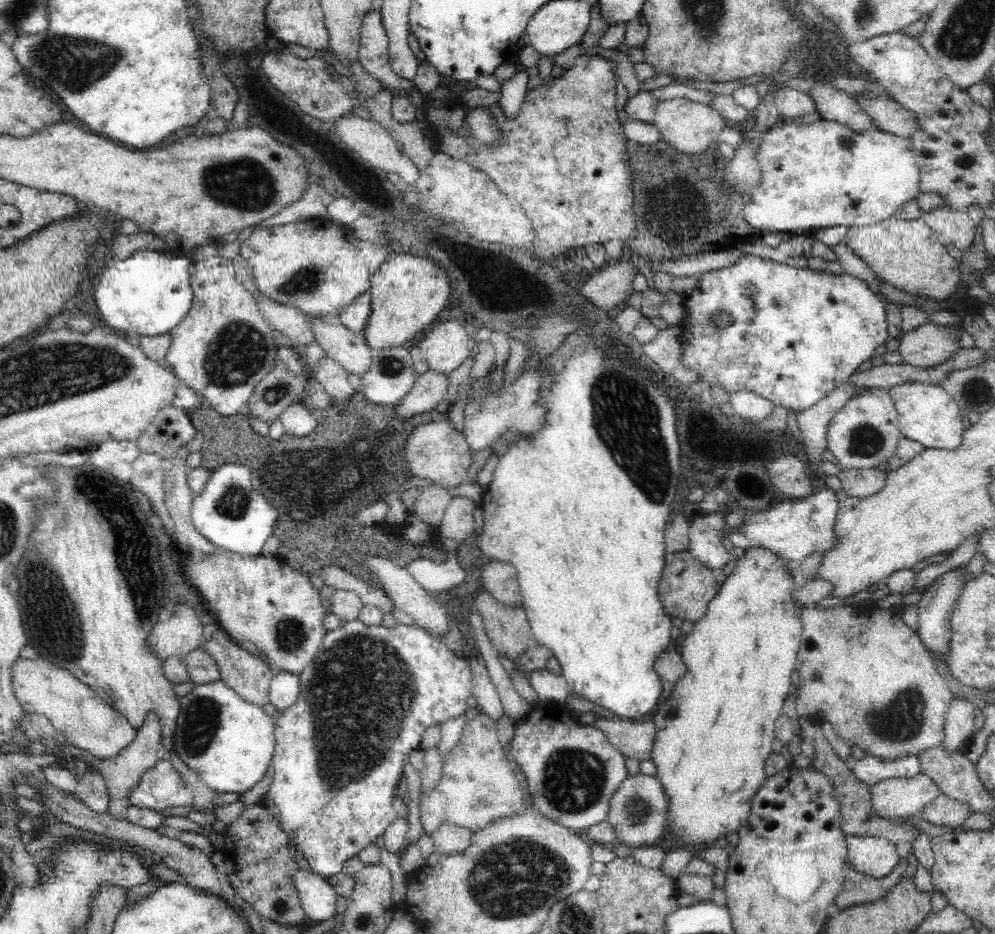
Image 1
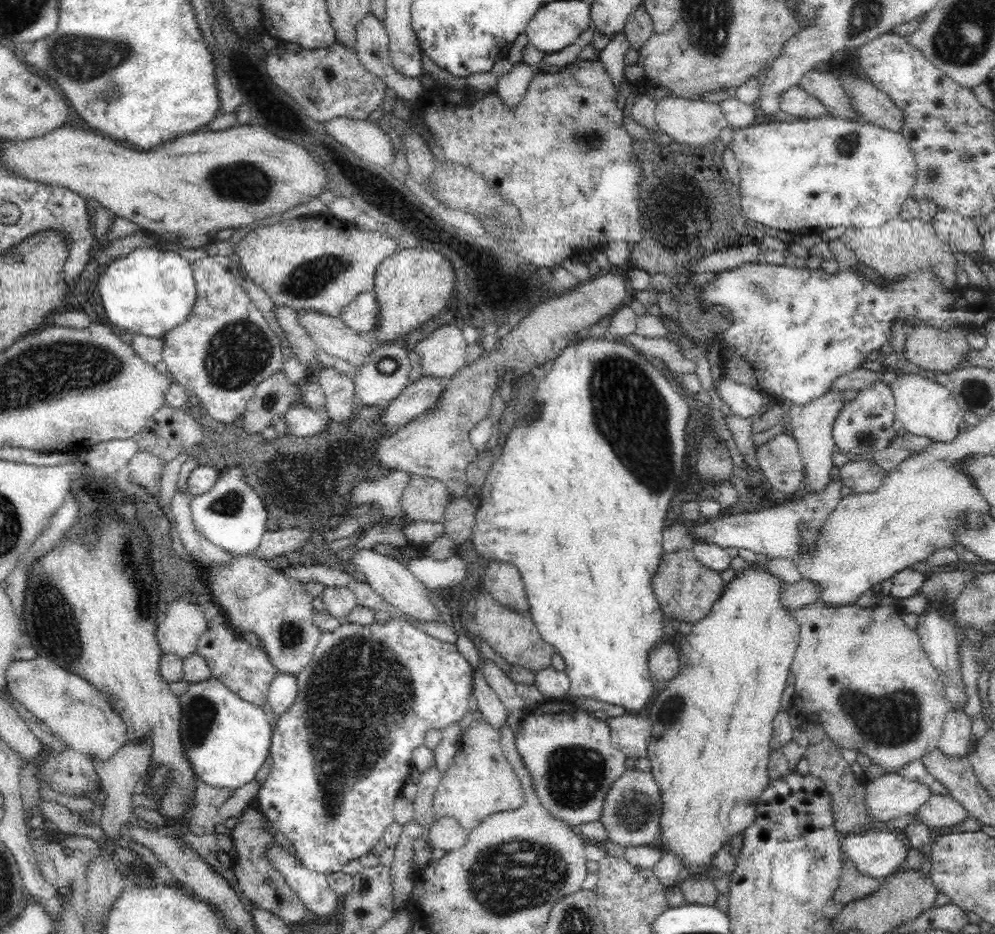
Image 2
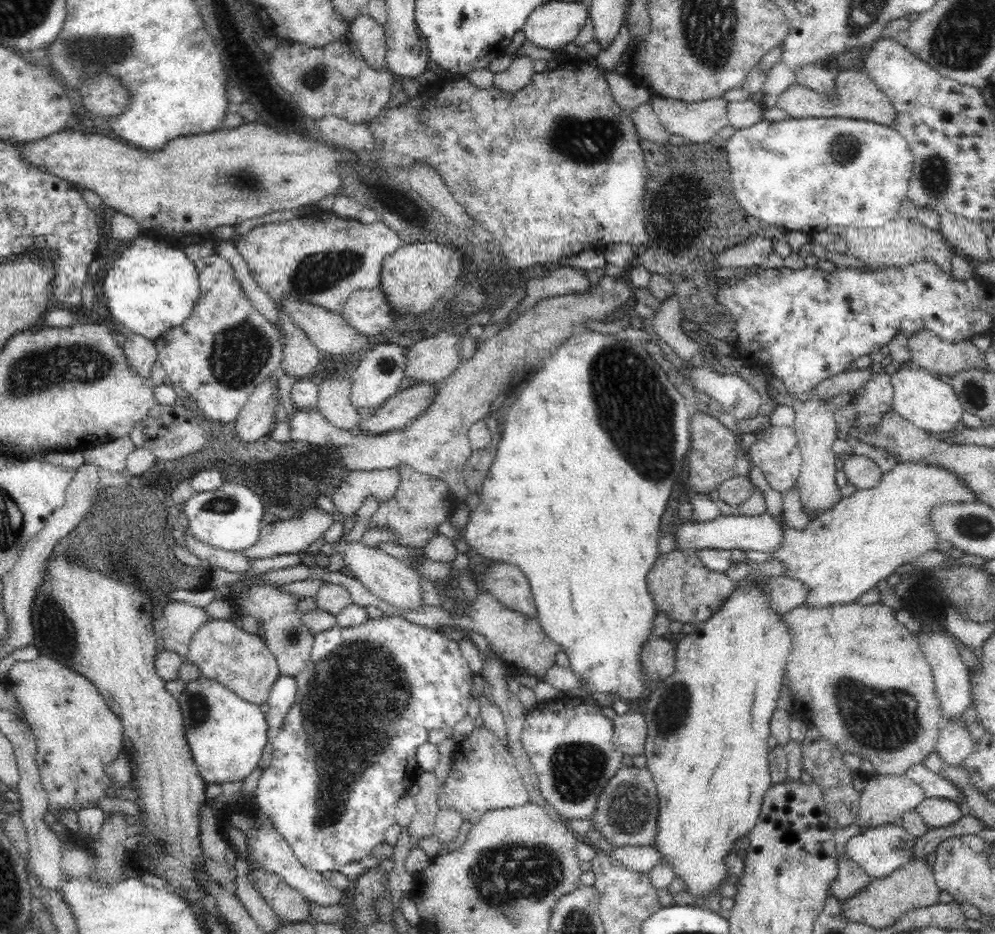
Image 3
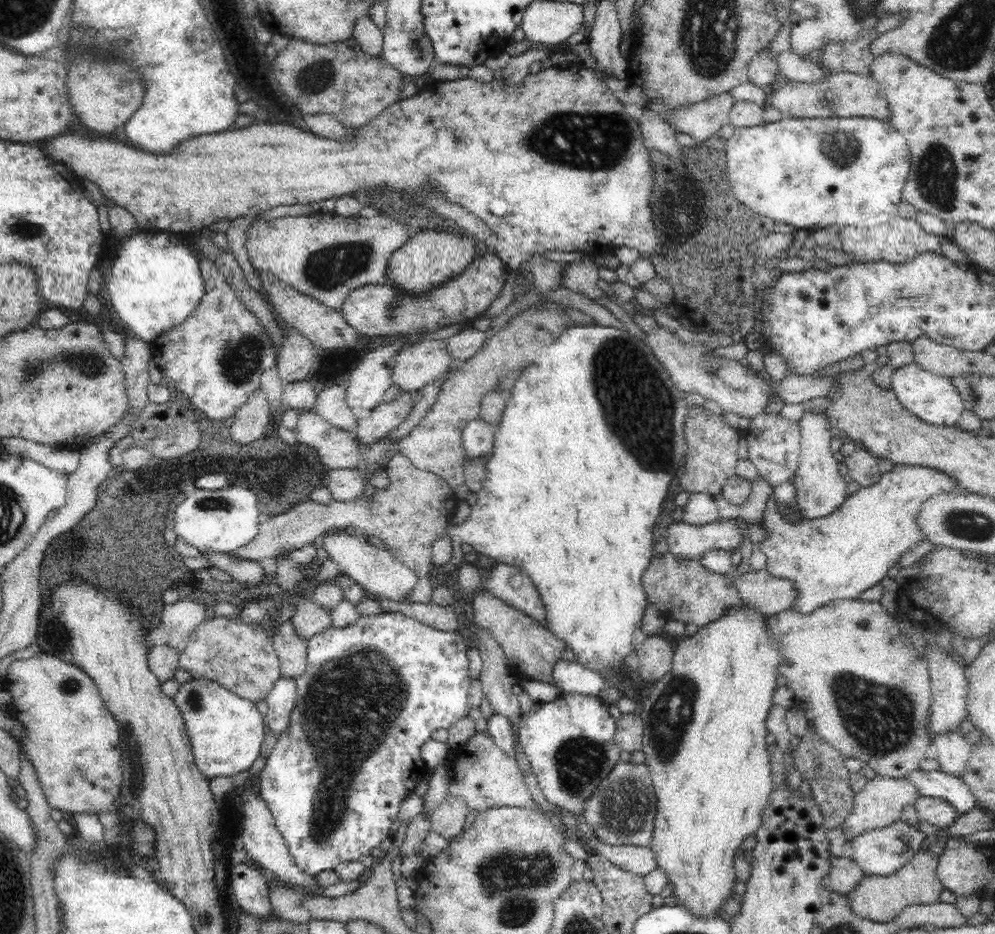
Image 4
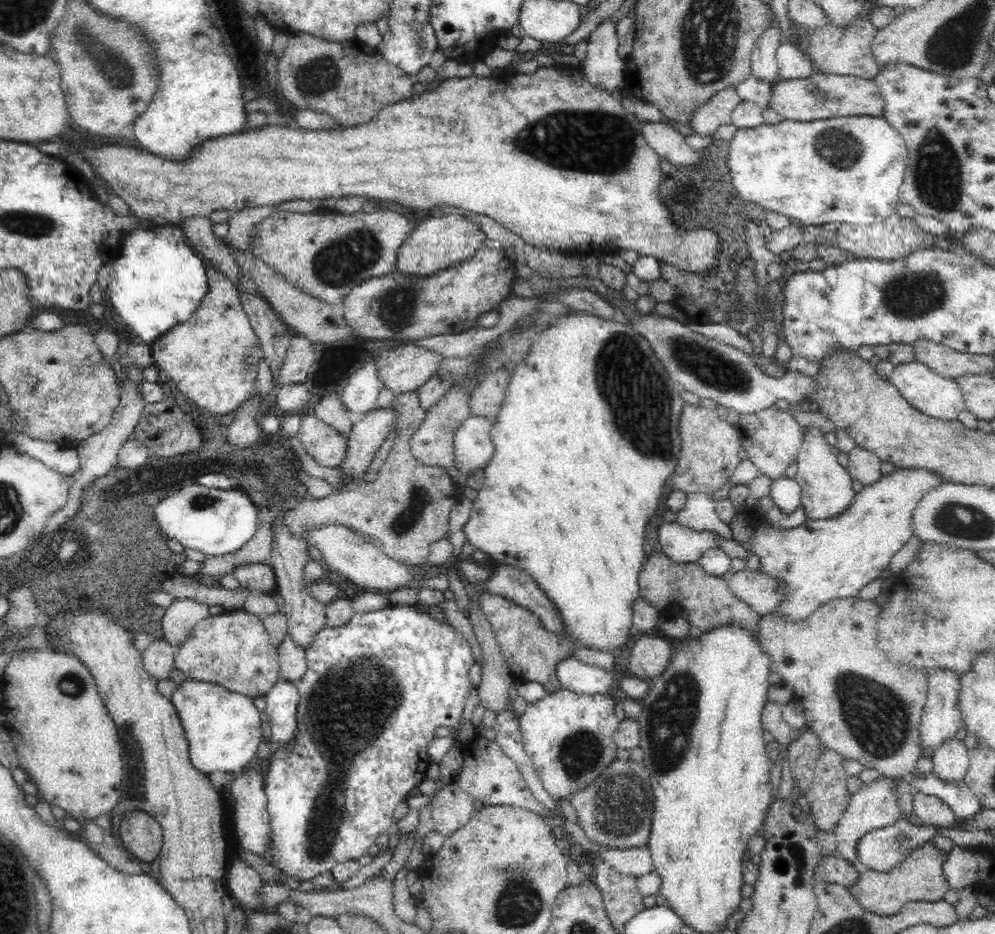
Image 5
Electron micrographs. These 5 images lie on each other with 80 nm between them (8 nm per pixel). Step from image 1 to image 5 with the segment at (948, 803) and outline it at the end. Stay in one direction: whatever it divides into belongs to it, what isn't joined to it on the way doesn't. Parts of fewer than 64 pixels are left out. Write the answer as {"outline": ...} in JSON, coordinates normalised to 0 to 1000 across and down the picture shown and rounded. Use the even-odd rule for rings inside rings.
{"outline":[[[925,848],[918,849],[918,869],[930,883],[935,885],[955,887],[962,881],[961,872],[954,861],[940,852]]]}

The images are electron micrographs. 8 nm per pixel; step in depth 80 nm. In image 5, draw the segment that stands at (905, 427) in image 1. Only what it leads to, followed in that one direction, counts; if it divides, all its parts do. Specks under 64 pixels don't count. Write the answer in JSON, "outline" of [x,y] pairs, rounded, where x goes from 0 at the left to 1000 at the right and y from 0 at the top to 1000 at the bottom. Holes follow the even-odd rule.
{"outline":[[[919,385],[903,391],[897,395],[892,408],[903,416],[905,423],[915,431],[915,435],[933,446],[946,451],[961,451],[965,441],[970,438],[967,419],[961,407],[947,405],[926,388]]]}

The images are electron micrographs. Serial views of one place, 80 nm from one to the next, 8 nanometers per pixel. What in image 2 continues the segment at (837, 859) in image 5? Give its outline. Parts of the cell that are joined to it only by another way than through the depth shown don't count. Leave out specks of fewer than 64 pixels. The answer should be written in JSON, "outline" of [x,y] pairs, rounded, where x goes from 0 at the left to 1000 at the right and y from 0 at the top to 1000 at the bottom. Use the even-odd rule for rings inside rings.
{"outline":[[[848,916],[846,922],[847,935],[836,961],[837,966],[851,969],[859,964],[864,964],[878,957],[885,952],[885,946],[889,945],[888,941],[879,941],[875,938],[866,936],[860,930],[860,926],[854,920]]]}

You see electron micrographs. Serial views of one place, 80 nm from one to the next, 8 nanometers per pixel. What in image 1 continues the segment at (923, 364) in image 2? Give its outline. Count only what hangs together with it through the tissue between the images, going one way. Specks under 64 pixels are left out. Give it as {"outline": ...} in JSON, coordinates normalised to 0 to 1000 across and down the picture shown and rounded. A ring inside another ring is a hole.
{"outline":[[[938,345],[930,346],[908,357],[904,366],[905,370],[902,376],[905,378],[907,389],[925,394],[937,394],[966,374],[962,368],[961,357],[957,357],[953,350],[941,350]]]}

